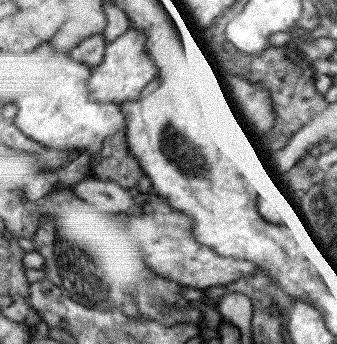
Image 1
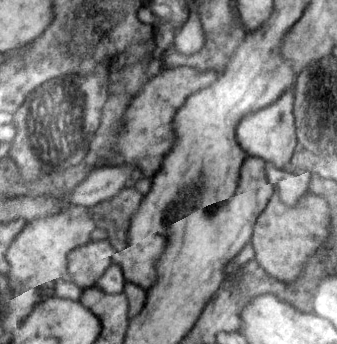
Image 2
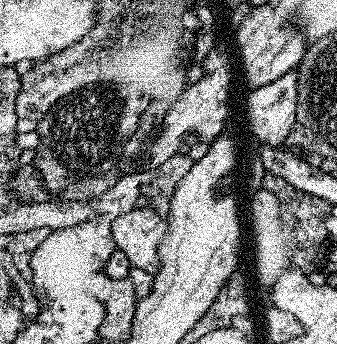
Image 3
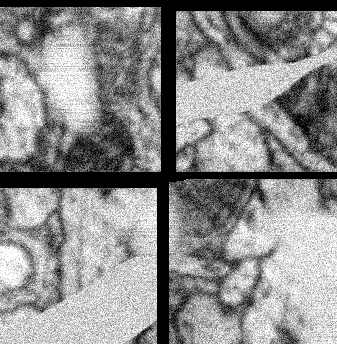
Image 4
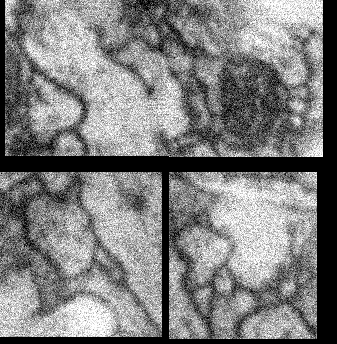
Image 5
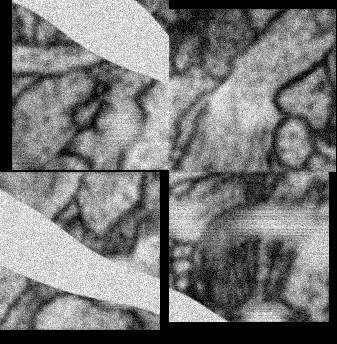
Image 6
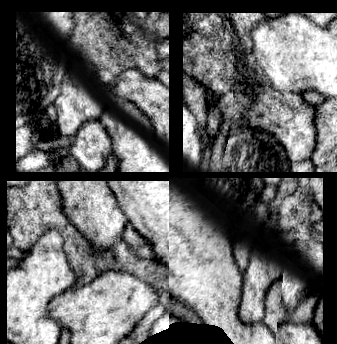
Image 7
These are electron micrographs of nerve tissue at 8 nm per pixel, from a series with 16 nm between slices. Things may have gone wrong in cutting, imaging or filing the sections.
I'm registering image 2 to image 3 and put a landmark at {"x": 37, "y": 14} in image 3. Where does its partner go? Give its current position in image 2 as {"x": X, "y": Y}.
{"x": 8, "y": 7}

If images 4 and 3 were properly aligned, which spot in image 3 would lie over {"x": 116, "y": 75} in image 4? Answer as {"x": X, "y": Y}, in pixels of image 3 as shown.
{"x": 133, "y": 37}

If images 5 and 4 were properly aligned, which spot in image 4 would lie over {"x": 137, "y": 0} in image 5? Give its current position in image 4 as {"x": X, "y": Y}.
{"x": 39, "y": 23}

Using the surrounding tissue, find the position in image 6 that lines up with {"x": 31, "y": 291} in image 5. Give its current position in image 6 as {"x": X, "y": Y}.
{"x": 139, "y": 254}

